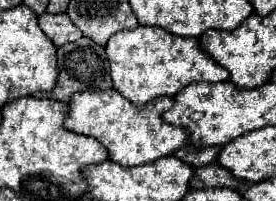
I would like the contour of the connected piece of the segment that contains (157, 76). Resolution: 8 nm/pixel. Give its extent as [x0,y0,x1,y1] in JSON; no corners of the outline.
[105,26,229,106]

